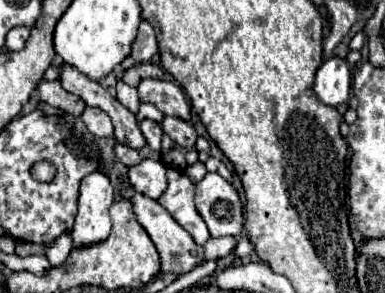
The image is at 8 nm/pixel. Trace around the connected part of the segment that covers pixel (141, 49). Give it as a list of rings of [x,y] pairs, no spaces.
[[[141,22],[139,24],[139,34],[135,40],[135,46],[131,50],[131,56],[141,64],[141,62],[149,62],[157,52],[157,38],[155,38],[155,30],[151,28],[149,22]]]

